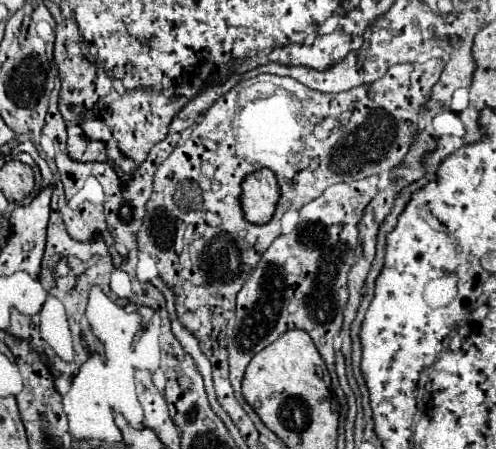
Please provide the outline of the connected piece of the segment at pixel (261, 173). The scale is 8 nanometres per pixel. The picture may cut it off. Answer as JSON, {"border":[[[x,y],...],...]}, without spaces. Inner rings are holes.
{"border":[[[262,167],[246,175],[242,181],[242,195],[240,195],[240,205],[246,221],[258,225],[268,223],[276,209],[278,197],[280,197],[278,183],[270,169]]]}

